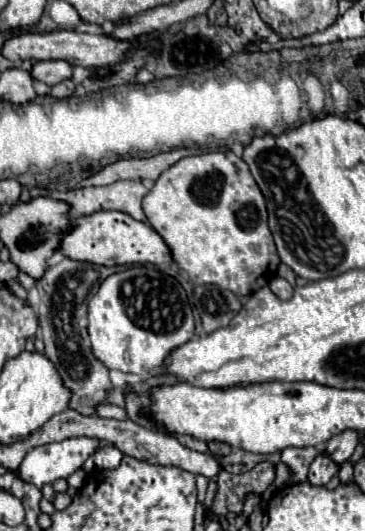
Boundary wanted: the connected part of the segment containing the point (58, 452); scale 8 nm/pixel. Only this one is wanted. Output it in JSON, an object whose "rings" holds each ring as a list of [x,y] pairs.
{"rings":[[[87,436],[37,446],[25,454],[17,468],[17,476],[27,484],[43,488],[45,484],[71,476],[97,448],[99,440]]]}

